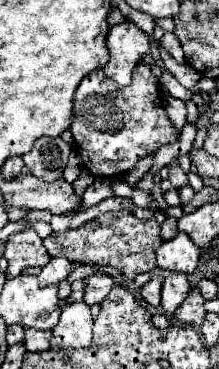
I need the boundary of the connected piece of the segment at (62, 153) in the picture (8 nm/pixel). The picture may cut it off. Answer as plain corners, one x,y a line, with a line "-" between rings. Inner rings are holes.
43,136
21,158
25,160
25,166
33,176
45,182
53,182
63,176
63,168
67,166
69,154
71,154
71,144
67,144
63,138

